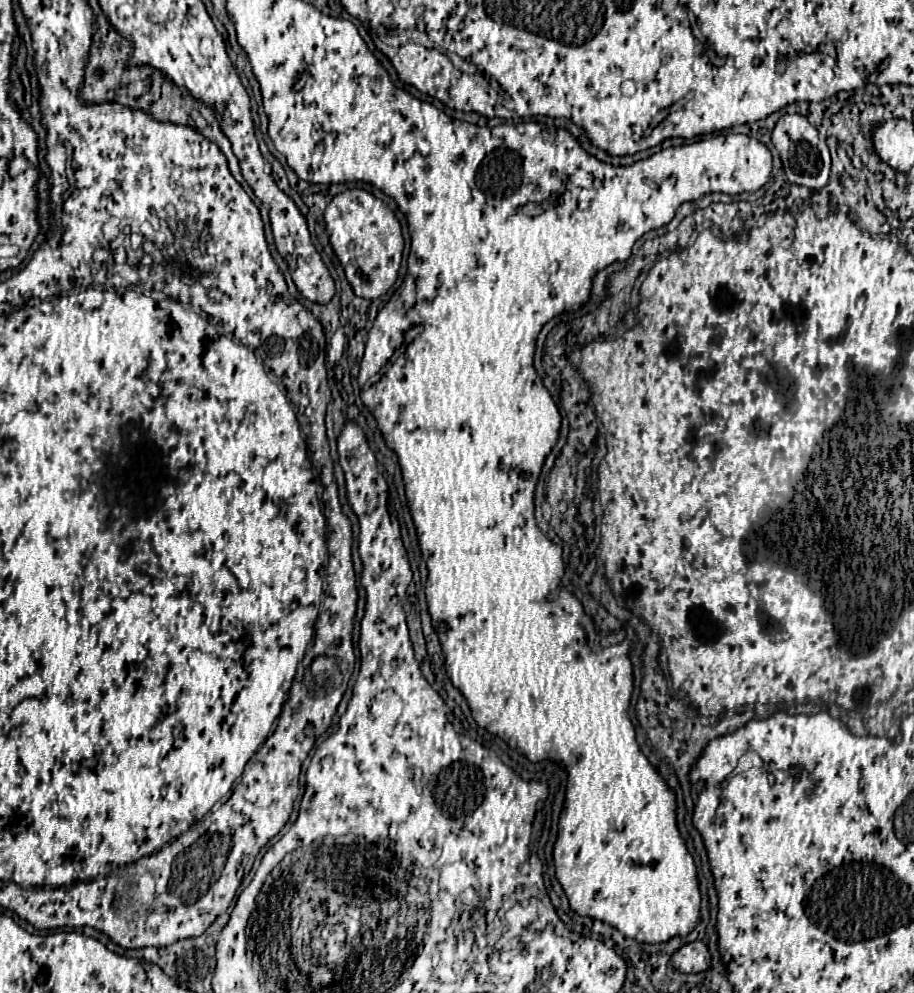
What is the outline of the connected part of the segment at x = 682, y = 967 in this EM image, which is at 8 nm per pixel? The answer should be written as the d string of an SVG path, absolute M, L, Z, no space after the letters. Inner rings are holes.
M702 941L682 945L670 959L670 965L682 973L700 973L710 967L710 953Z

